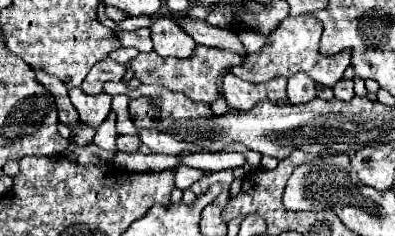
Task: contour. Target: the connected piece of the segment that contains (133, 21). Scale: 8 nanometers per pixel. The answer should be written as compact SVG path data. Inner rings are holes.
M131 16L119 24L119 30L139 30L143 26L151 26L151 22L151 16Z

